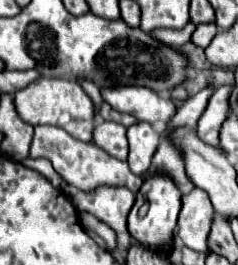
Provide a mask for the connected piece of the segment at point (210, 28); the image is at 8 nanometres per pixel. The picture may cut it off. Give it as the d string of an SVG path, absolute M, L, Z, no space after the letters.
M199 23L195 33L193 33L193 37L191 37L191 41L195 45L199 45L199 47L207 47L211 43L211 39L215 37L215 33L217 33L217 25L215 23Z

